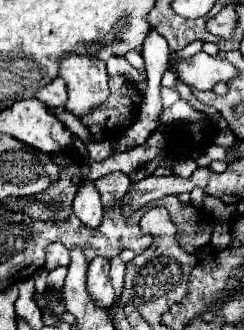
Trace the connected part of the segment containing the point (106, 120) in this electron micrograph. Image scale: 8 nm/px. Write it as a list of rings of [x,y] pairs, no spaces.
[[[123,75],[109,79],[109,91],[111,95],[101,107],[89,111],[89,115],[81,115],[81,123],[91,131],[91,141],[105,139],[109,125],[131,125],[143,99],[137,85],[129,83]]]

